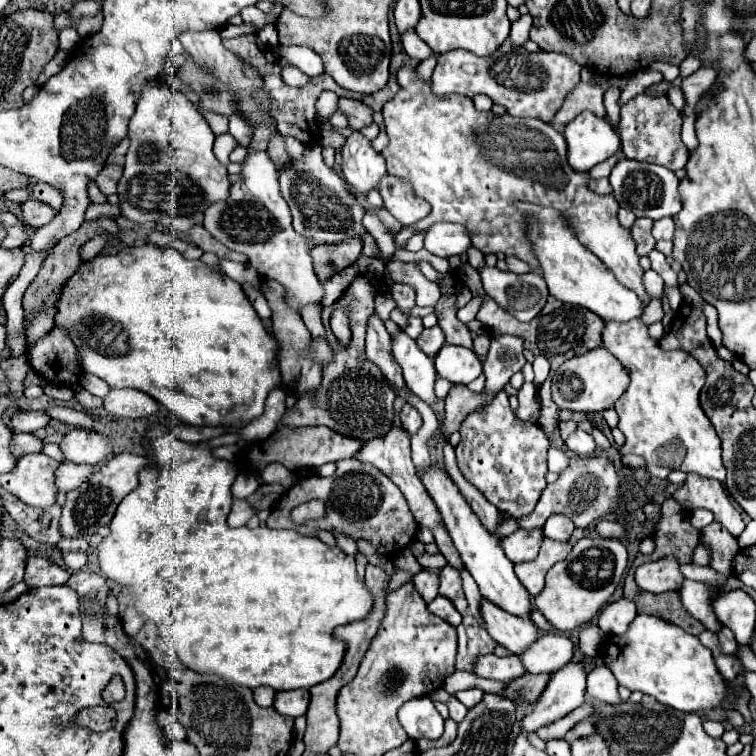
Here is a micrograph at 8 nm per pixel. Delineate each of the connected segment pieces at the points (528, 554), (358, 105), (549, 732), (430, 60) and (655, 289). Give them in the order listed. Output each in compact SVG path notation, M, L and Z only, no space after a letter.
M517 529L509 537L501 539L499 545L511 563L525 563L525 561L533 561L537 557L541 541L543 541L541 529L533 529L531 533L525 529Z
M339 99L339 113L343 113L349 121L349 127L353 131L359 131L363 127L367 127L371 123L371 115L373 111L363 105L361 101L355 101L355 99Z
M581 705L579 709L575 709L573 713L569 713L567 717L563 717L563 719L559 719L559 721L555 721L555 723L551 723L551 725L547 725L547 727L541 727L541 729L537 729L537 737L539 739L543 739L543 741L549 741L549 739L559 739L559 737L565 737L567 735L567 731L575 725L575 723L579 723L581 719L585 719L585 717L589 717L591 715L591 705Z
M433 53L431 57L427 57L427 59L423 59L421 63L419 63L419 67L417 67L417 73L421 75L421 79L429 79L431 77L431 73L433 73L433 69L435 69L435 65L437 65L437 53Z
M645 271L643 279L645 279L645 287L647 287L649 295L651 295L651 297L659 297L659 299L661 299L661 295L663 295L663 287L665 287L665 285L663 285L661 275L659 275L659 273L655 273L655 271Z

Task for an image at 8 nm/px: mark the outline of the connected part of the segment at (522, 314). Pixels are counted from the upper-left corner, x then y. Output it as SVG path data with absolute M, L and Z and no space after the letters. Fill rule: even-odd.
M485 265L483 269L479 269L479 275L481 275L481 281L483 281L485 293L489 297L493 297L503 309L507 309L519 321L531 321L547 301L547 295L549 295L547 285L545 285L543 277L535 271L525 273L525 275L517 275L517 273L511 273L511 271L499 271L497 267Z

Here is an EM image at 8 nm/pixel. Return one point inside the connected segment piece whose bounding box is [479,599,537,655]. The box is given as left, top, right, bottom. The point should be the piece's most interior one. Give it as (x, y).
(515, 634)

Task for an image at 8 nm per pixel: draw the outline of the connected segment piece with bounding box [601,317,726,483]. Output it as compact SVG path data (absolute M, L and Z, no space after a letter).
M641 317L627 323L605 321L601 339L631 377L627 391L615 403L619 429L627 437L621 451L643 457L645 469L659 479L667 479L672 470L680 469L724 483L721 441L699 405L699 391L705 383L703 367L685 351L663 351L659 339L649 335Z

